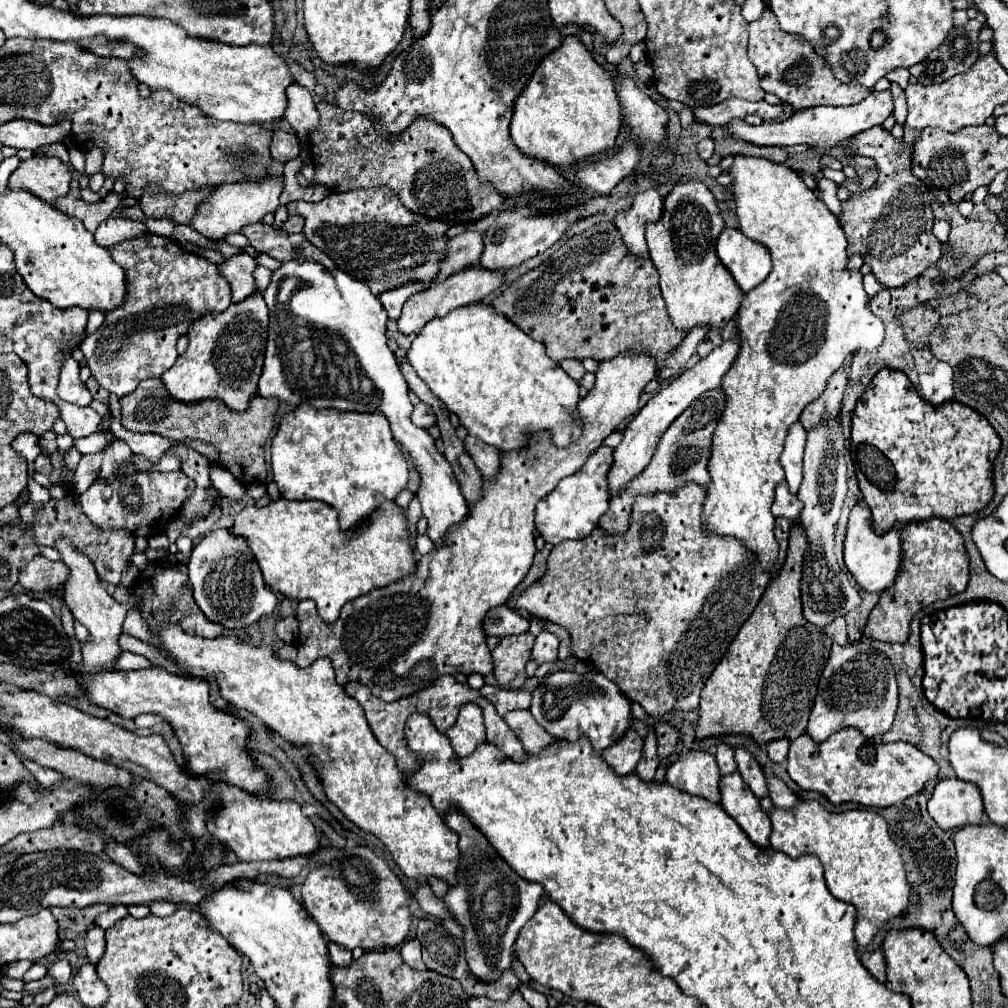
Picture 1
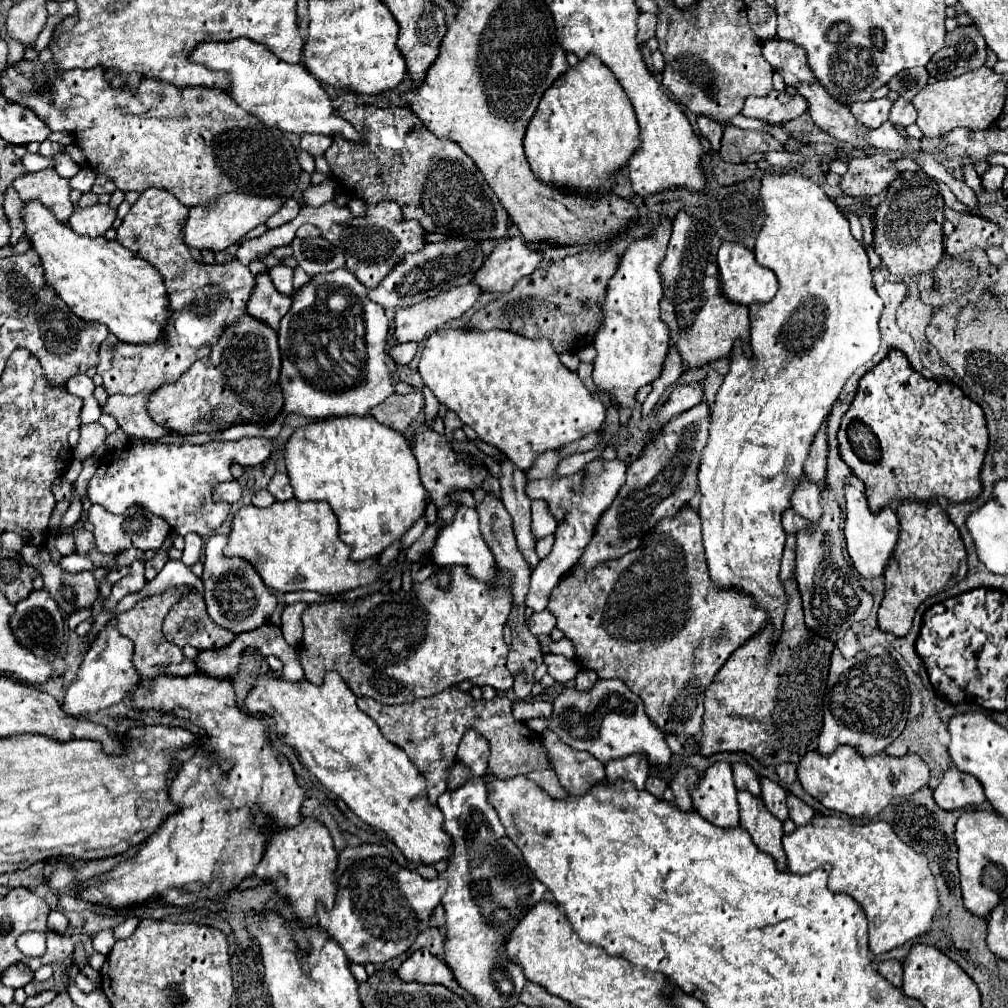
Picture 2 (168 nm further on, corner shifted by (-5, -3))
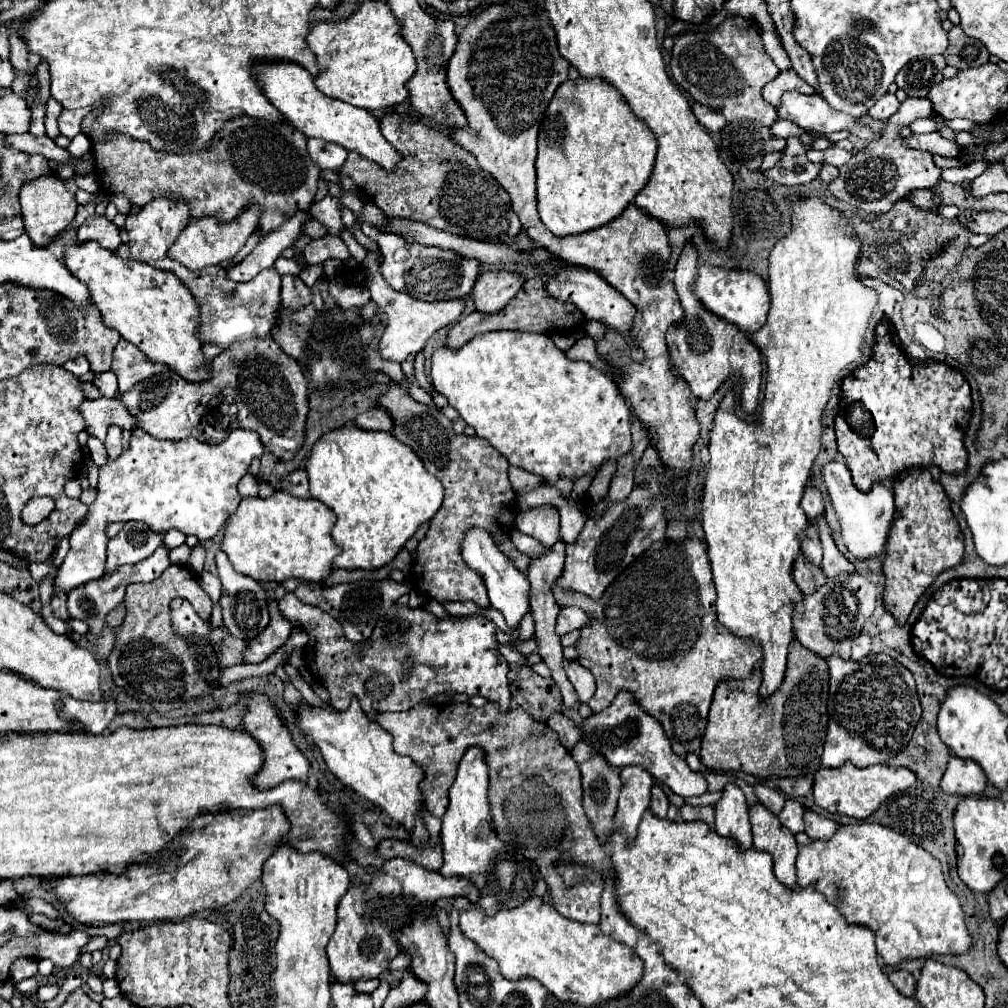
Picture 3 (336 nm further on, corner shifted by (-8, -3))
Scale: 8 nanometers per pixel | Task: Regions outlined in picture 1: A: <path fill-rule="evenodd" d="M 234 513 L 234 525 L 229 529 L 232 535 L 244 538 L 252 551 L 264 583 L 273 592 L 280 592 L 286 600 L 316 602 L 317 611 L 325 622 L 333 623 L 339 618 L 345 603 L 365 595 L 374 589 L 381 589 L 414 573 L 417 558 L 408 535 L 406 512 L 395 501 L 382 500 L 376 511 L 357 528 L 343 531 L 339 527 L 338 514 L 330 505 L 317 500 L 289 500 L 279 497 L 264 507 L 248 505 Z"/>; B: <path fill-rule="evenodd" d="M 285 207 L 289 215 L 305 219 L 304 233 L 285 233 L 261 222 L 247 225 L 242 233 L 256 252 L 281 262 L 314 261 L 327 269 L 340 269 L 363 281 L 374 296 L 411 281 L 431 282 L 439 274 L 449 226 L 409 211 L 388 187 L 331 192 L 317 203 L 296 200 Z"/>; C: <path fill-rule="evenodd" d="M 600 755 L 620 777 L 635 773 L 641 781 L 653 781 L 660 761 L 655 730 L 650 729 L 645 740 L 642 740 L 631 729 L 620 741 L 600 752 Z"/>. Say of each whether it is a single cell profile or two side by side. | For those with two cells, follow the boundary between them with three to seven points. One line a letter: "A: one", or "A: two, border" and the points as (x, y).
A: one
B: two, border (304, 233), (307, 240), (317, 246), (336, 267)
C: two, border (644, 740), (640, 756), (635, 772)

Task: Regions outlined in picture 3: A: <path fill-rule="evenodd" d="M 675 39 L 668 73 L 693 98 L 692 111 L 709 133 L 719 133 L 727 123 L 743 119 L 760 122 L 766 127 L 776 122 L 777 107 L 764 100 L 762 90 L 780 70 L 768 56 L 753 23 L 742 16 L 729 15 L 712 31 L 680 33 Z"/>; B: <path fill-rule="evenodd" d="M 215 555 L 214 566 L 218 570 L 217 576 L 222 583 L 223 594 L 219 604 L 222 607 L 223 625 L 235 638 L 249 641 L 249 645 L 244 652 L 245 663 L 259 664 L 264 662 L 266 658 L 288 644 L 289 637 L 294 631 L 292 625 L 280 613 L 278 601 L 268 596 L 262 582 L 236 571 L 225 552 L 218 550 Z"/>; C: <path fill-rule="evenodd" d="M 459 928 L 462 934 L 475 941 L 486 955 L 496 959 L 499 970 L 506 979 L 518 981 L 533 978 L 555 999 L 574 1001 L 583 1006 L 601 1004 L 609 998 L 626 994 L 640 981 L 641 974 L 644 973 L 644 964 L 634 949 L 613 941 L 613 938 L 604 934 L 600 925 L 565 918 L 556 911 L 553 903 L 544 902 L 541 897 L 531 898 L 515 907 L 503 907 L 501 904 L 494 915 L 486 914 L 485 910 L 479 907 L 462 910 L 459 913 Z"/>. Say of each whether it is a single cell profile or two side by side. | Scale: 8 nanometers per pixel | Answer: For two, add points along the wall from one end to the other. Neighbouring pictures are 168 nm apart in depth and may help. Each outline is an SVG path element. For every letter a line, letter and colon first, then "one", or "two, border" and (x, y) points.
A: two, border (693, 101), (716, 109), (727, 122)
B: two, border (270, 597), (267, 600), (270, 620), (266, 627), (249, 641)
C: one

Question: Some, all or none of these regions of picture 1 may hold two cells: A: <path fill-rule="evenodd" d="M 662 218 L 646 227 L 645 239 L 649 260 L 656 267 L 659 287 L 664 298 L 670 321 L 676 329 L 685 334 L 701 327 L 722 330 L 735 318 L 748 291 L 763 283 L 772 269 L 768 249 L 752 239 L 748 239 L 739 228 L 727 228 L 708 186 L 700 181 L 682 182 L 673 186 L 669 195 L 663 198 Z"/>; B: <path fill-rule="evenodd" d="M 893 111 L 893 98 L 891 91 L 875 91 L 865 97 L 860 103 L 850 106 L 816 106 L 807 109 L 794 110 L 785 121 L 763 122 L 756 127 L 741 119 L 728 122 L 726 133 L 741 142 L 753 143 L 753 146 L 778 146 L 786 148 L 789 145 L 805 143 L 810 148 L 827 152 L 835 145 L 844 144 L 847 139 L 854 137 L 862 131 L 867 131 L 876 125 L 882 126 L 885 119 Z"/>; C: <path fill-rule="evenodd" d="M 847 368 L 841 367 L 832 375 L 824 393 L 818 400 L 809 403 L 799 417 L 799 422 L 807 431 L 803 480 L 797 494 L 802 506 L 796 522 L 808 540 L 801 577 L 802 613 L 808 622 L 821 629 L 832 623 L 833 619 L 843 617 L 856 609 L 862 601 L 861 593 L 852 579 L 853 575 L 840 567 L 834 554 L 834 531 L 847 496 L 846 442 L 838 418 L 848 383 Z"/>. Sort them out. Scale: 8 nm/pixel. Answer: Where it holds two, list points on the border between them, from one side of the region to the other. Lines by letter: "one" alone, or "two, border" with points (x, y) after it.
A: two, border (725, 226), (717, 236), (715, 244), (716, 257), (744, 294)
B: one
C: two, border (837, 417), (826, 423), (818, 423), (807, 431)

